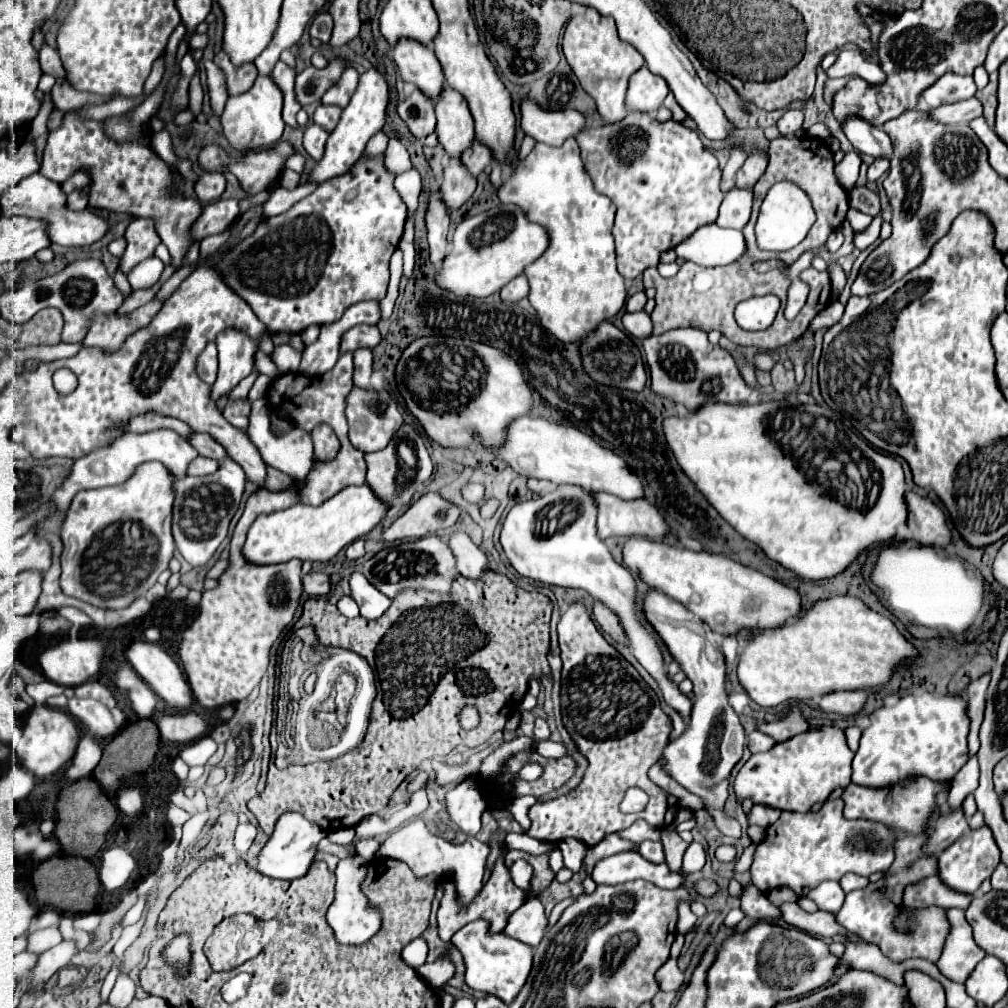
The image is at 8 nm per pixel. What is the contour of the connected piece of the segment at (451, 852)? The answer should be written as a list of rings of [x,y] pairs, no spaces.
[[[415,819],[411,823],[403,825],[401,829],[397,829],[393,835],[389,835],[385,843],[395,847],[395,857],[391,857],[391,859],[405,861],[417,877],[439,875],[443,879],[453,881],[455,891],[457,891],[457,903],[461,907],[469,907],[473,903],[473,899],[481,893],[485,863],[491,853],[491,847],[487,841],[479,841],[475,837],[469,837],[465,843],[453,845],[453,843],[433,835],[427,827],[421,827],[421,819]]]

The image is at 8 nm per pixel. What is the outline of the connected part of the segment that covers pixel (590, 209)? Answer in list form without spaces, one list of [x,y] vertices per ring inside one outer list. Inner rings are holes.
[[[567,139],[561,147],[537,143],[535,149],[517,163],[515,173],[503,183],[499,189],[499,199],[501,203],[517,203],[529,215],[529,219],[549,227],[549,251],[545,251],[541,259],[525,269],[529,279],[529,303],[537,311],[541,325],[557,339],[563,343],[581,343],[585,335],[591,335],[603,321],[615,317],[627,297],[625,281],[615,267],[615,247],[611,235],[615,207],[611,199],[597,193],[591,179],[585,175],[575,139]]]

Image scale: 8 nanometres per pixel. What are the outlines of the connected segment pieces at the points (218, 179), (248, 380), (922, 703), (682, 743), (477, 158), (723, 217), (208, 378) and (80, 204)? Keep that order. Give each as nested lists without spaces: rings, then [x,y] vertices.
[[[203,173],[197,181],[195,181],[195,193],[199,197],[199,201],[215,201],[223,195],[225,191],[225,177],[219,173]]]
[[[253,371],[249,377],[245,377],[245,379],[229,393],[229,401],[241,401],[241,399],[247,397],[247,393],[249,393],[253,381],[255,381],[255,373],[257,373],[257,371]]]
[[[923,693],[919,697],[907,695],[897,705],[877,709],[869,715],[871,725],[863,729],[859,749],[853,757],[853,783],[867,787],[891,787],[909,775],[925,775],[939,781],[951,781],[955,773],[967,761],[967,733],[969,733],[969,717],[965,711],[965,703],[961,697],[933,697],[931,693]]]
[[[651,591],[645,597],[645,619],[651,623],[651,627],[657,631],[661,643],[669,649],[669,653],[681,663],[681,669],[685,675],[693,681],[693,693],[695,693],[695,705],[691,721],[687,723],[687,729],[681,737],[671,739],[669,747],[665,747],[665,759],[667,771],[689,791],[701,795],[707,801],[707,809],[711,817],[715,819],[717,827],[725,835],[733,838],[742,837],[742,828],[737,822],[727,815],[723,815],[721,807],[727,799],[727,787],[729,787],[729,773],[733,765],[741,759],[743,745],[745,745],[745,731],[739,723],[737,713],[727,701],[727,689],[725,689],[725,657],[719,649],[719,643],[715,641],[713,631],[687,611],[681,613],[681,603],[669,599],[661,591]]]
[[[475,141],[473,147],[461,157],[461,163],[473,177],[477,177],[487,165],[491,165],[491,151],[485,149],[485,145],[481,145],[479,141]]]
[[[733,187],[729,193],[725,193],[725,199],[719,209],[717,225],[729,225],[731,229],[743,229],[751,215],[751,201],[753,191],[751,189],[737,189]]]
[[[209,343],[205,347],[205,351],[199,355],[197,373],[207,385],[215,383],[215,379],[217,379],[217,347],[213,343]]]
[[[81,191],[81,193],[71,193],[67,197],[67,209],[71,211],[79,211],[79,209],[85,209],[87,207],[87,191]]]

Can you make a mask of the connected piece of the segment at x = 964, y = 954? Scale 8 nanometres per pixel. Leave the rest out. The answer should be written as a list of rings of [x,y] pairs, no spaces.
[[[951,908],[947,911],[951,931],[943,945],[943,953],[937,959],[939,971],[953,983],[965,983],[977,963],[987,955],[973,938],[973,929],[966,919],[965,911]]]

